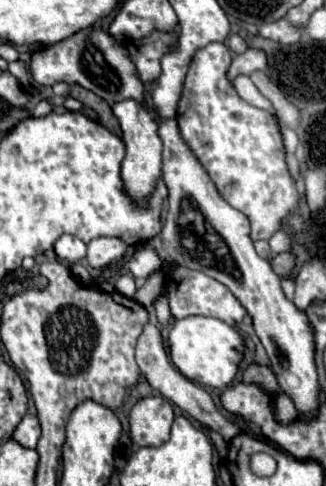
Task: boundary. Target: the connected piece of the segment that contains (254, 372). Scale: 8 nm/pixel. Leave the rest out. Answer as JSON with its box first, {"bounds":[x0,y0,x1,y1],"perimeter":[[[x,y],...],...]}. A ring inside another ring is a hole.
{"bounds":[244,364,280,394],"perimeter":[[[260,364],[248,366],[248,370],[244,372],[244,382],[252,382],[252,384],[260,386],[268,394],[276,394],[280,390],[274,372],[270,368],[266,368],[266,366],[260,366]]]}

